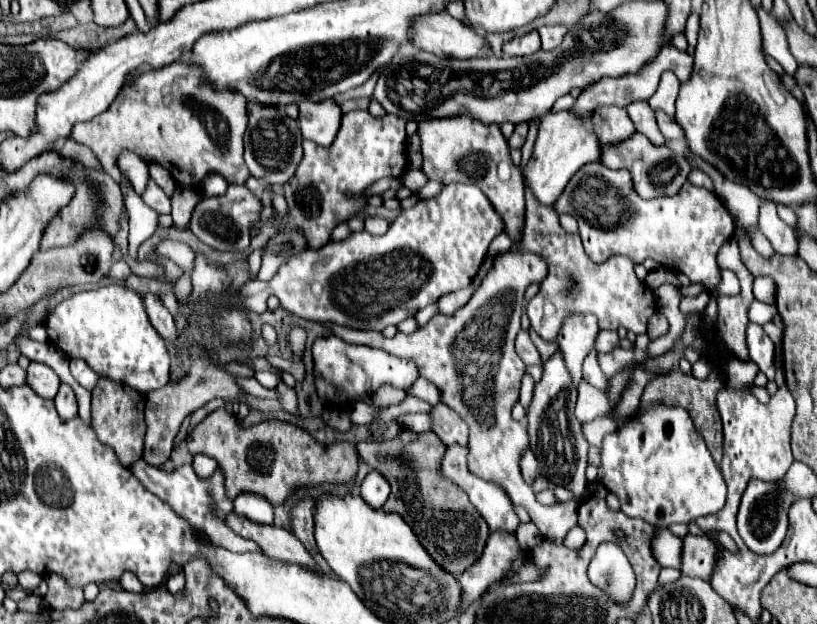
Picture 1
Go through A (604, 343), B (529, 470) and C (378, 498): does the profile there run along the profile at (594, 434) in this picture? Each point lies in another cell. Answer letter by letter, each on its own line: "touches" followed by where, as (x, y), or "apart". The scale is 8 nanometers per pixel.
A: apart
B: apart
C: apart

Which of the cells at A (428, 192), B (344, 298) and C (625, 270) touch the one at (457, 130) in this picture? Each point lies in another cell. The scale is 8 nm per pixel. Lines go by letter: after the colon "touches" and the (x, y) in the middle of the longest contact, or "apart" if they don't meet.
A: touches (436, 181)
B: touches (485, 196)
C: touches (525, 207)

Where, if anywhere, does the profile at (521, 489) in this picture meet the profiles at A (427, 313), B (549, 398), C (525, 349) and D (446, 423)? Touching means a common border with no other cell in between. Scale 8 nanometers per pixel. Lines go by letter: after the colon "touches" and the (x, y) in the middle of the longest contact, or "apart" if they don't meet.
A: touches (428, 320)
B: touches (527, 433)
C: touches (516, 350)
D: touches (460, 417)

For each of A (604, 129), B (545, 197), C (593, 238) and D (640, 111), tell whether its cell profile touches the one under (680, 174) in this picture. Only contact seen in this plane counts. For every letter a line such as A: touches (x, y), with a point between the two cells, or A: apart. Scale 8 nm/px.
A: touches (620, 142)
B: touches (601, 153)
C: touches (652, 198)
D: touches (649, 140)

